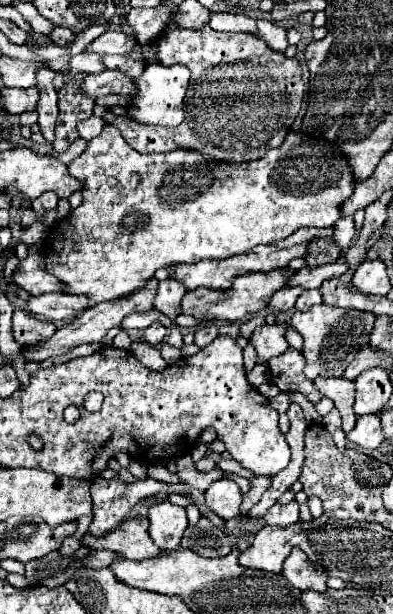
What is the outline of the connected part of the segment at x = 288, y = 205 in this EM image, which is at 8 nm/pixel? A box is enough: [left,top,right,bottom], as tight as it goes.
[42,125,356,307]

